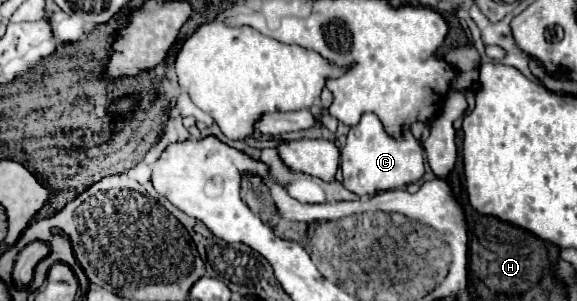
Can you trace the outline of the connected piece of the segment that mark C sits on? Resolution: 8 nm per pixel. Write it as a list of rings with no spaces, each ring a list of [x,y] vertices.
[[[364,114],[362,120],[356,126],[352,126],[346,136],[346,146],[340,154],[340,168],[342,168],[344,188],[358,196],[366,196],[382,190],[404,188],[410,182],[422,178],[424,152],[412,134],[394,140],[384,132],[376,114]]]

